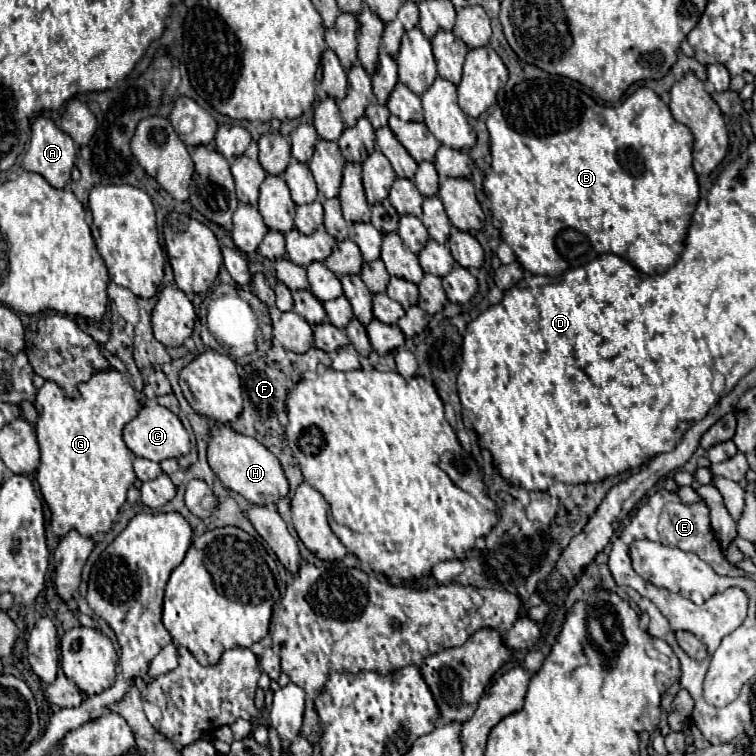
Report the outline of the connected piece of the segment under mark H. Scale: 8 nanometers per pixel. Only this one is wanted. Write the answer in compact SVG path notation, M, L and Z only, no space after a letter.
M228 423L210 427L208 441L208 465L224 487L240 493L252 505L268 505L288 493L288 481L280 467L278 457L250 435L240 435Z

